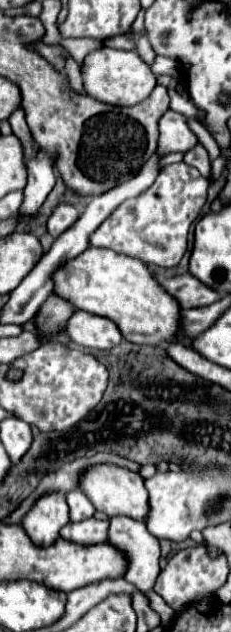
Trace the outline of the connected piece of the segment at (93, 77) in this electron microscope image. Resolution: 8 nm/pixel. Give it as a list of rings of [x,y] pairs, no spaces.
[[[99,48],[85,56],[81,66],[83,88],[99,102],[115,104],[115,106],[135,106],[145,100],[155,88],[155,76],[151,68],[139,58],[135,50],[115,50],[115,48]]]

